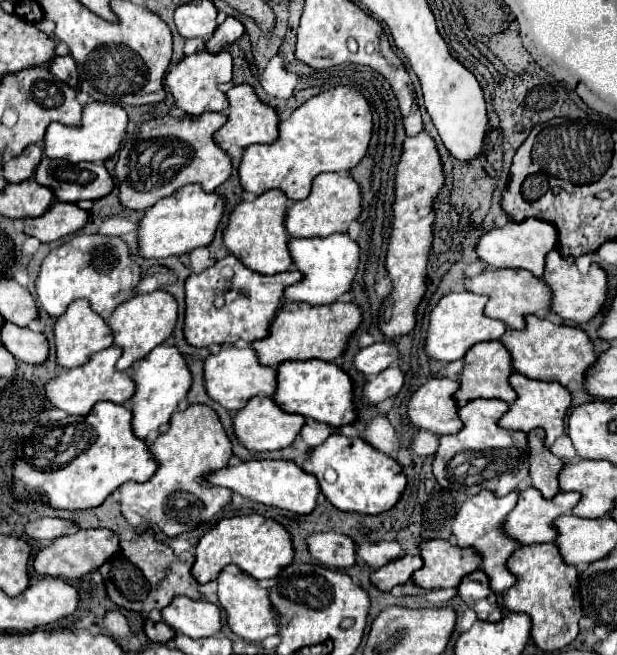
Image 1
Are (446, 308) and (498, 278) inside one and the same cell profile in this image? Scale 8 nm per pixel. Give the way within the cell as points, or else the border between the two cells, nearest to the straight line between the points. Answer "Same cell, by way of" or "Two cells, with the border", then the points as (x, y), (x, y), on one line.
Two cells, with the border (466, 290), (471, 293), (487, 296), (488, 301), (484, 306), (484, 316), (502, 321), (508, 328)

